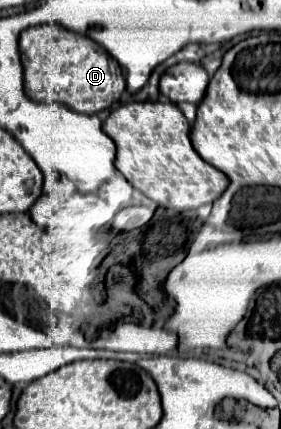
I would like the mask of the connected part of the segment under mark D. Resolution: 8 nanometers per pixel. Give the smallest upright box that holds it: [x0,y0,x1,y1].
[19,24,125,114]

